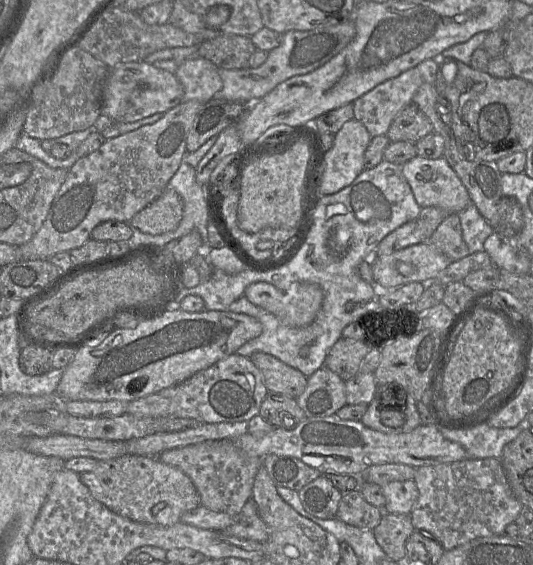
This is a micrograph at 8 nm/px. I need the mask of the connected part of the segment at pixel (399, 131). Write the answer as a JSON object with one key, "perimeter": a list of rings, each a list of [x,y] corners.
{"perimeter":[[[414,103],[406,106],[393,120],[387,137],[391,142],[408,141],[416,143],[434,131],[429,118]]]}

